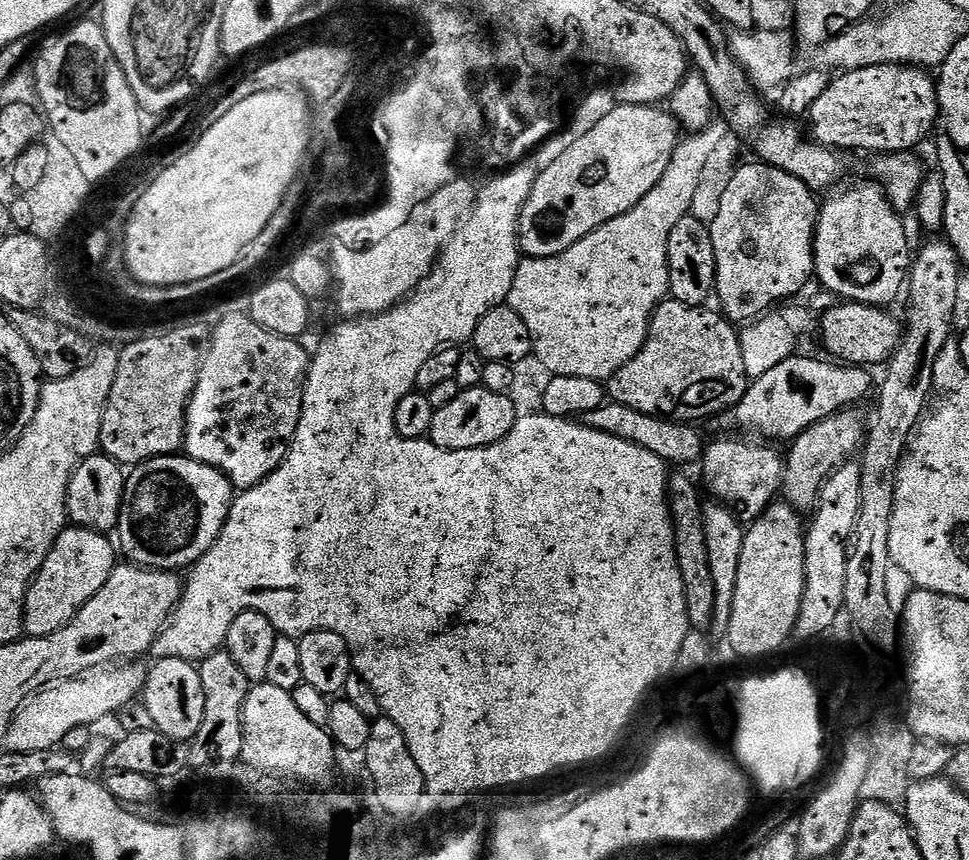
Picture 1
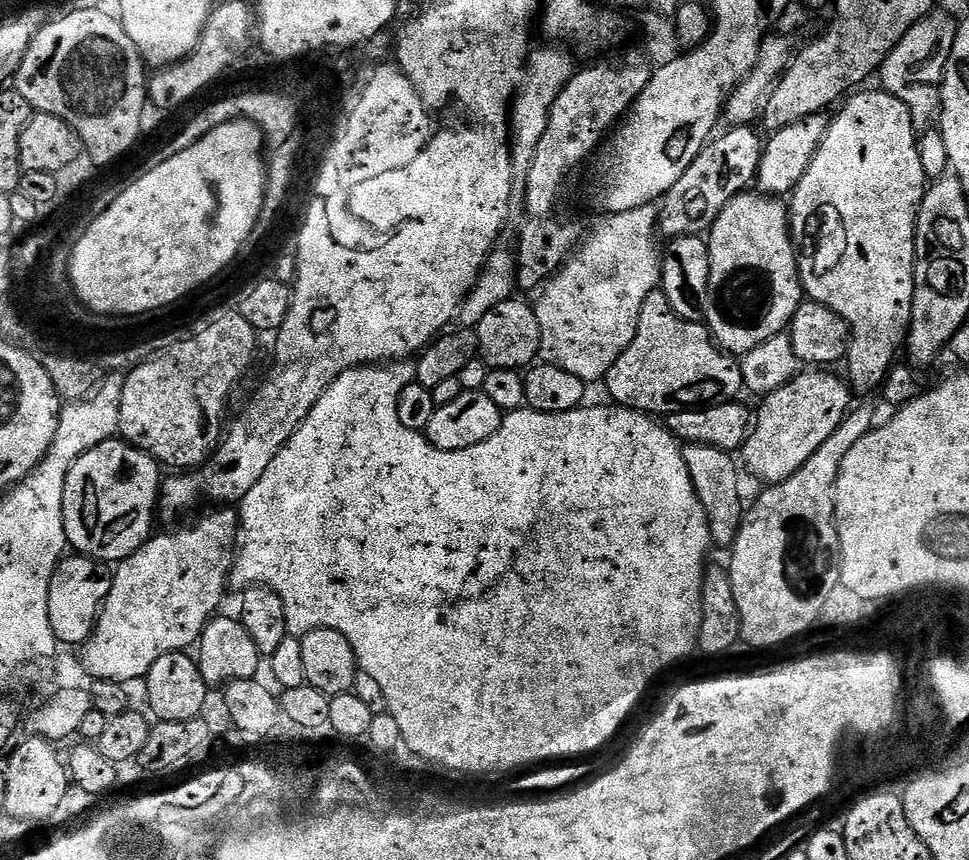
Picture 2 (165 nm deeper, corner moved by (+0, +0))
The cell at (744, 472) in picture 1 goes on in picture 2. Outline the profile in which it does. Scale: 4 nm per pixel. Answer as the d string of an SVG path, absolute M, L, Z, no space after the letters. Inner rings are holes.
M804 370L795 375L787 384L765 395L759 402L760 413L754 416L754 423L749 431L748 439L744 441L742 455L744 464L752 476L765 480L765 485L780 484L786 478L790 478L802 465L838 430L838 426L844 420L844 414L850 407L850 388L843 379L831 376L828 370Z

